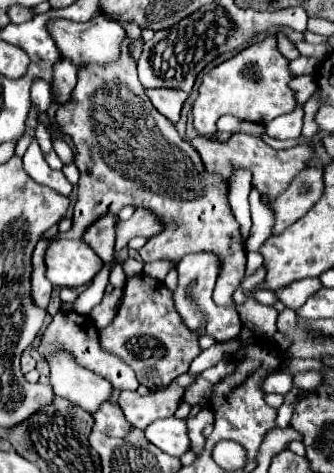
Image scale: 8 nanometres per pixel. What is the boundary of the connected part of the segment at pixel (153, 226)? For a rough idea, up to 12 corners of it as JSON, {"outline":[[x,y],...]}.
{"outline":[[134,211],[116,227],[116,253],[132,237],[148,239],[162,227],[150,211]]}

